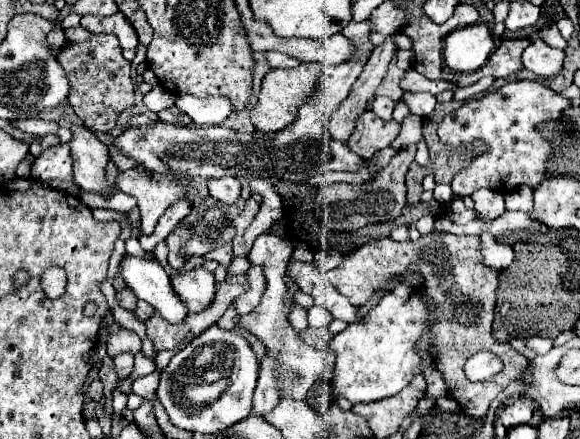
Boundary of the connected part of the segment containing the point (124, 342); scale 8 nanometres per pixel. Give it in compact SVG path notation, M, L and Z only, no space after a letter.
M122 330L120 334L110 334L108 344L106 344L110 356L114 356L118 352L132 352L132 354L136 354L140 350L140 346L142 346L142 342L138 340L136 332L132 332L132 330Z

